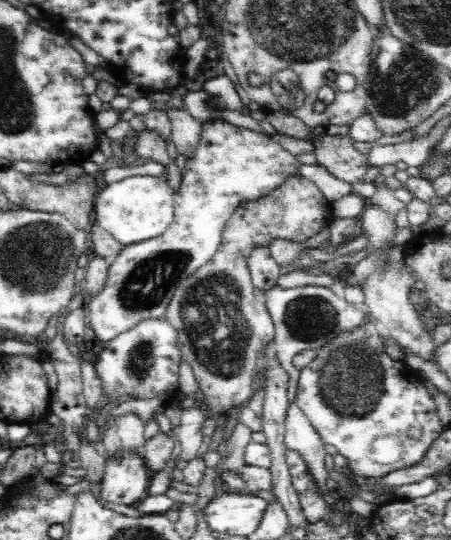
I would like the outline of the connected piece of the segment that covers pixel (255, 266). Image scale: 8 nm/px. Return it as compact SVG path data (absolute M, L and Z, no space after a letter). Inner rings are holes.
M268 247L254 248L248 264L253 286L258 289L269 289L278 286L280 277L279 265L271 256Z

